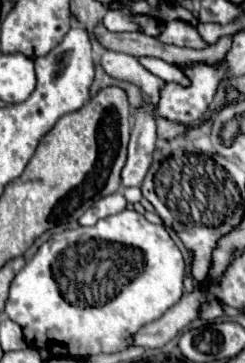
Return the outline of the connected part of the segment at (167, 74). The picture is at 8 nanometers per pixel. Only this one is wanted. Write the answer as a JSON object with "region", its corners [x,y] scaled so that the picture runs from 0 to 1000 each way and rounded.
{"region":[[[571,157],[563,163],[580,174],[580,185],[596,185],[612,201],[629,201],[637,212],[669,218],[669,223],[718,223],[735,234],[767,234],[767,218],[743,207],[735,190],[702,185],[694,174],[661,168],[661,163],[629,163],[629,157]]]}

